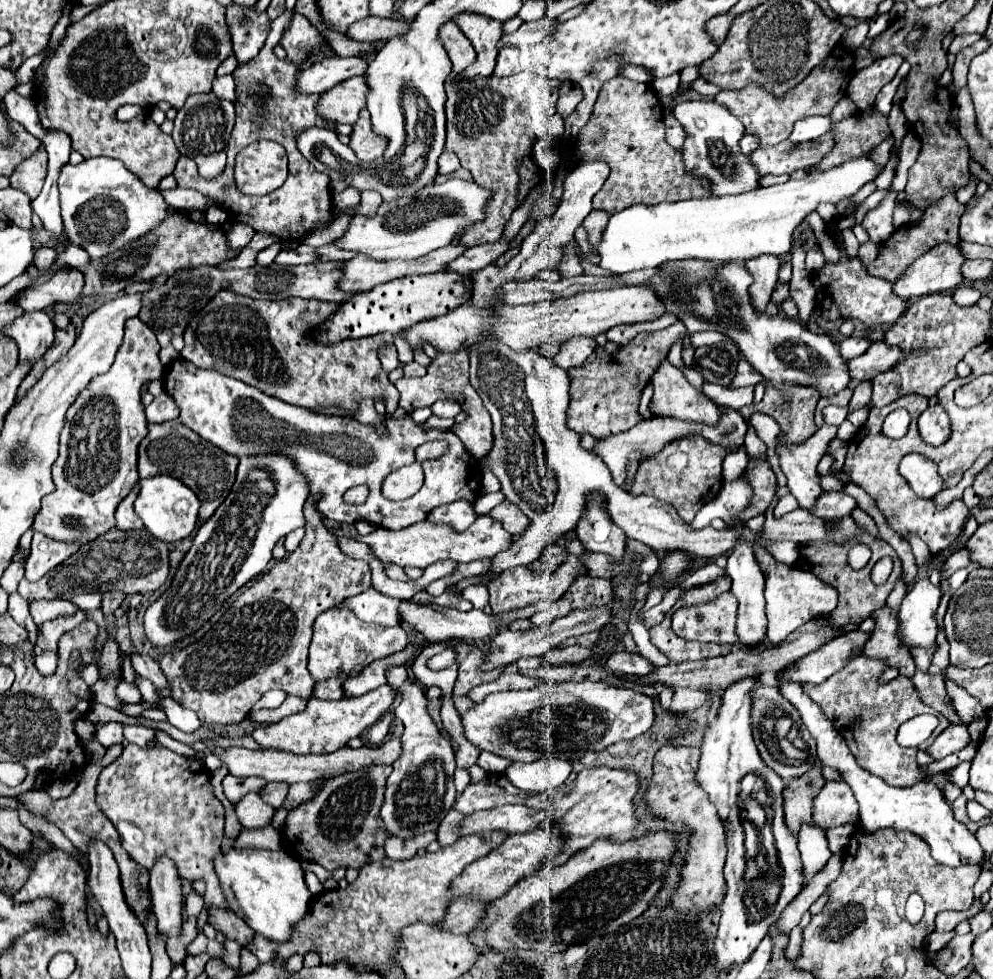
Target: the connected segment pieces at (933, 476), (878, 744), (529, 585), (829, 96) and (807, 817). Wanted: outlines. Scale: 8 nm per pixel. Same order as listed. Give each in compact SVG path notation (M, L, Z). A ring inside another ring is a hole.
M907 454L899 464L899 472L921 498L933 498L943 490L945 482L937 472L937 464L921 454Z
M862 654L849 662L840 671L840 675L833 675L832 682L801 684L801 688L809 698L813 698L817 706L821 706L823 714L845 738L849 750L853 752L859 766L863 766L863 770L883 778L891 786L909 788L925 778L925 768L917 762L917 750L927 750L933 744L933 740L949 726L949 720L939 716L939 726L919 748L901 748L895 742L897 728L913 716L931 712L933 708L921 702L913 682L907 676L899 674L891 682L881 684L879 678L885 670L887 664L883 660L870 659ZM845 694L849 696L849 700L845 700Z
M567 554L563 564L553 574L541 574L541 572L529 570L527 566L515 566L515 568L505 570L503 574L499 574L499 578L494 578L488 583L489 605L493 613L499 614L527 608L527 606L537 604L541 600L559 600L567 592L567 588L571 586L573 578L581 572L585 572L585 568L575 554Z
M835 46L833 52L783 98L771 98L771 94L767 94L759 86L747 86L739 92L719 92L713 100L727 106L727 110L731 110L731 114L735 114L745 126L745 134L751 134L759 140L759 146L769 146L785 140L789 136L789 130L793 128L793 122L797 122L799 118L813 114L827 116L833 110L833 106L847 94L847 86L853 76L855 76L853 54L841 46Z
M821 766L811 768L801 778L795 778L785 788L785 820L787 826L797 836L801 822L811 824L811 800L825 784L821 778Z

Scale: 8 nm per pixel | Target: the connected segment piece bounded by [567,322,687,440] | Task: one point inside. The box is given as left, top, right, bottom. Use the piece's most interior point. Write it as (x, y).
(605, 391)

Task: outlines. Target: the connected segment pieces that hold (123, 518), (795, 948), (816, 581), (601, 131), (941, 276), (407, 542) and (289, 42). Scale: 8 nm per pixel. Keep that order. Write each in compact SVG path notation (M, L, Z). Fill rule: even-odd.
M137 486L131 490L131 494L119 504L115 518L117 518L117 526L119 530L139 530L143 528L143 522L135 516L133 512L133 502L135 502L135 494L137 494Z
M797 926L793 932L791 932L791 936L789 936L791 940L789 940L789 946L787 946L787 958L791 958L791 960L795 960L795 958L799 958L799 954L801 954L801 942L803 942L803 938L801 938L801 928Z
M761 538L753 542L753 552L757 562L765 568L765 580L767 580L765 600L767 600L767 620L769 620L767 640L771 646L779 646L783 638L791 634L791 630L797 630L801 624L809 622L817 614L829 614L837 608L839 592L831 584L823 582L809 570L803 570L799 566L787 566L773 560L773 556L765 550Z
M611 78L603 84L603 90L599 90L599 98L593 106L589 122L581 128L573 146L565 148L565 158L569 158L573 166L579 166L587 160L609 162L611 174L609 174L607 182L603 184L603 188L593 198L593 208L605 210L609 216L615 212L621 212L633 204L651 206L651 204L659 204L659 202L703 198L703 196L709 196L709 190L711 190L711 182L707 178L697 178L693 174L687 174L687 170L683 166L681 150L677 150L665 142L663 102L653 92L653 86L633 82L629 78Z
M941 242L907 268L895 282L895 294L911 300L933 292L949 292L963 282L961 266L965 260L957 244Z
M489 514L479 516L467 530L457 532L451 530L451 526L439 526L427 520L421 520L413 526L407 526L403 530L387 530L387 528L375 528L373 534L369 536L355 536L357 540L363 540L369 544L371 552L383 562L395 562L401 568L403 566L417 566L417 568L427 568L433 562L439 560L455 560L455 562L471 562L471 560L479 560L479 558L493 558L495 554L507 550L507 546L511 546L515 542L515 536L509 534L503 524L499 520L493 520Z
M293 12L291 22L287 24L287 30L283 32L283 38L281 38L281 46L285 48L287 58L291 62L301 62L319 44L321 44L321 38L317 34L317 28L313 28L313 24L303 14Z

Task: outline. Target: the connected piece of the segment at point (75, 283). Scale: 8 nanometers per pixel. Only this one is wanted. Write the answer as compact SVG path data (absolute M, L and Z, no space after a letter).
M61 268L49 282L23 290L19 306L27 312L35 312L35 310L45 310L55 302L79 300L81 294L83 294L83 276L79 274L79 270Z

